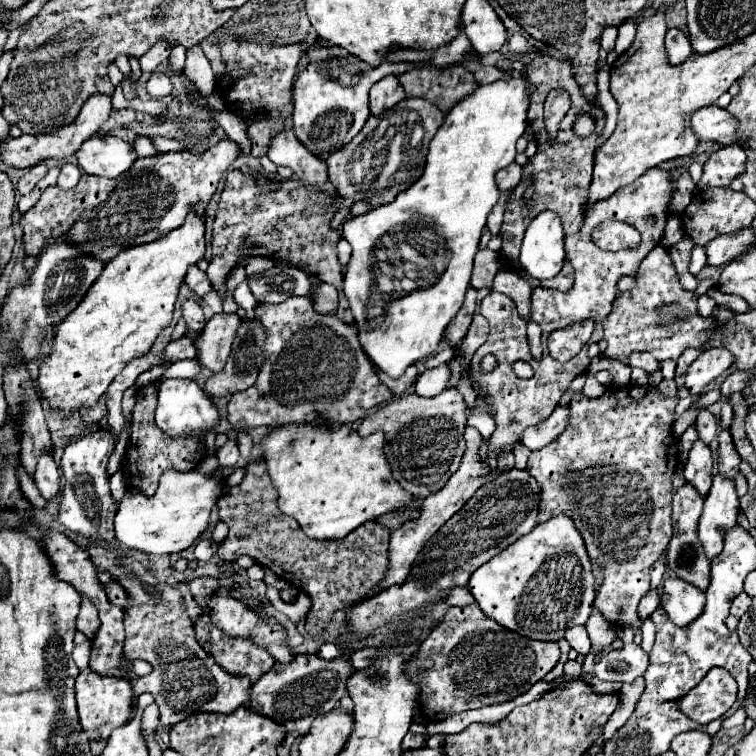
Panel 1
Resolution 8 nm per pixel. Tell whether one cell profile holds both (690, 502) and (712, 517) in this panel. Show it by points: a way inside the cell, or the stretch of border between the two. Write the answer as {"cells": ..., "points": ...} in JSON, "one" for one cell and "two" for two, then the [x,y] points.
{"cells":"two","points":[[704,499],[704,508],[699,520],[697,534],[699,540],[702,542],[707,558],[709,558],[709,560],[712,561]]}

